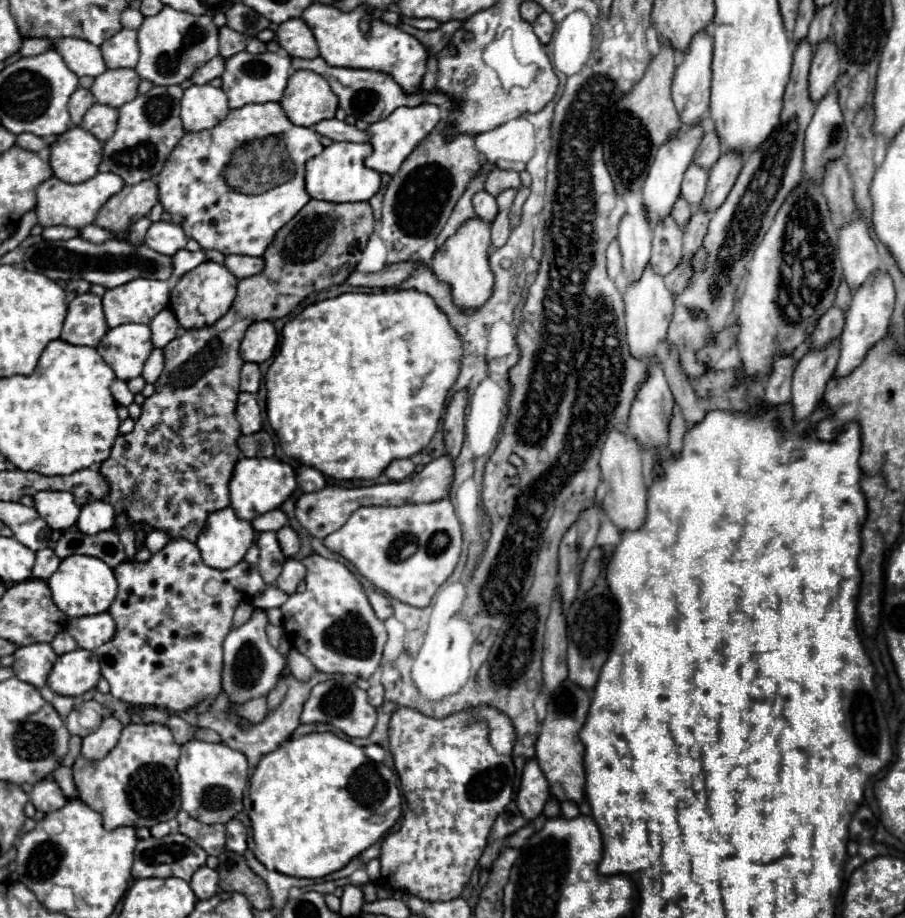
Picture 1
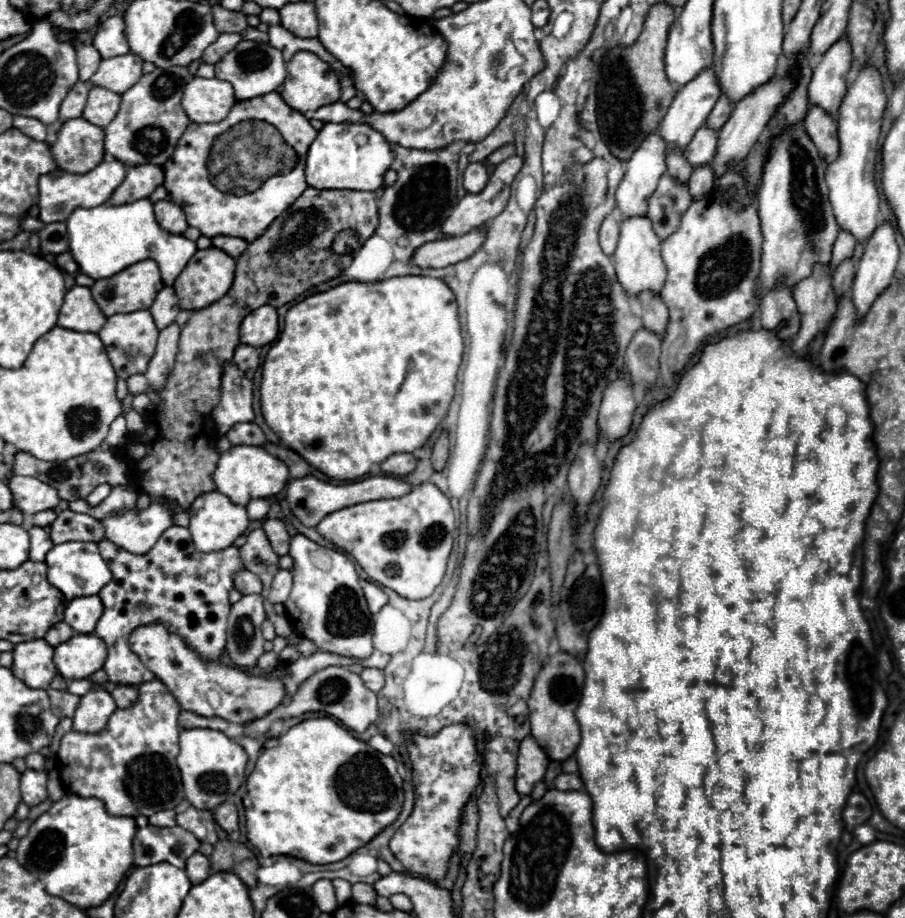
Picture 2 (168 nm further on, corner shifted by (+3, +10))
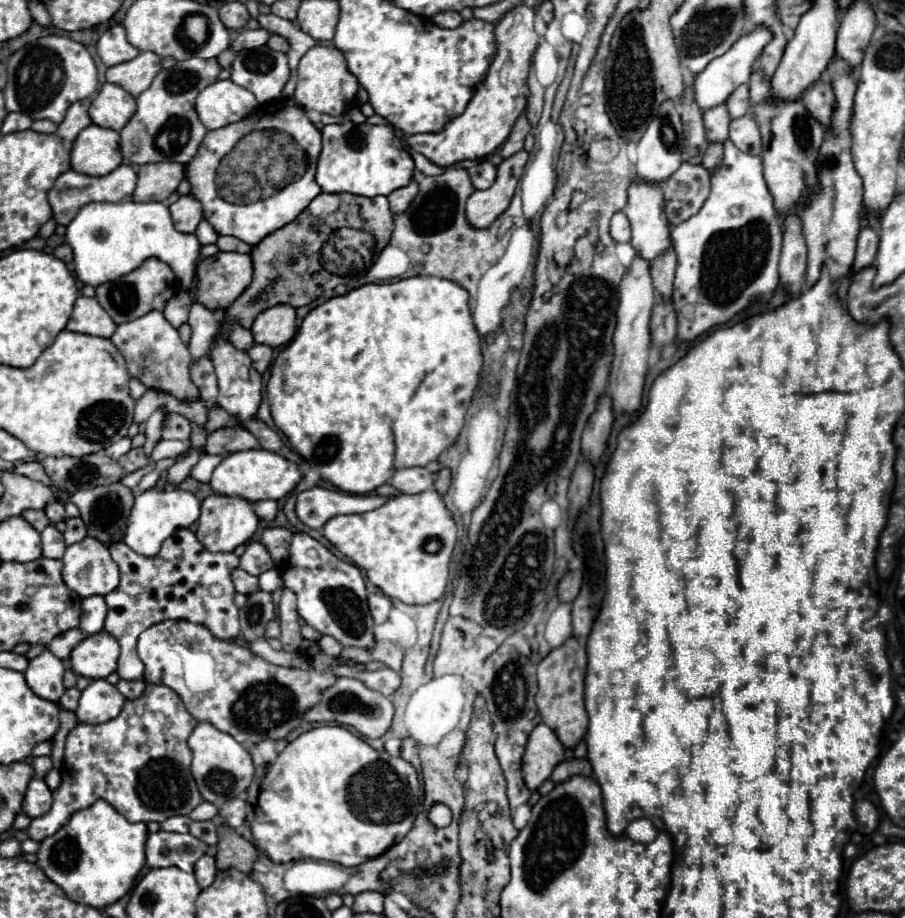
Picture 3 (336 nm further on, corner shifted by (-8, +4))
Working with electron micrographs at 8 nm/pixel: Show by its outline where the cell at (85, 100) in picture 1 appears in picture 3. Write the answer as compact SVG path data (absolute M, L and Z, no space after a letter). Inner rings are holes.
M85 98L85 100L79 100L79 102L75 102L75 104L69 106L63 122L61 122L59 128L57 128L57 134L59 134L63 140L75 142L77 134L91 124L89 104L91 104L91 100Z

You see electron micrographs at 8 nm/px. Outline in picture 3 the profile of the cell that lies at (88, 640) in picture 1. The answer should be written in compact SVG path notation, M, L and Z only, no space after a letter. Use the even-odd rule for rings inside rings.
M95 594L95 596L87 596L81 600L81 624L79 624L79 628L85 634L97 634L99 630L103 630L105 616L107 616L107 604L105 604L103 596Z

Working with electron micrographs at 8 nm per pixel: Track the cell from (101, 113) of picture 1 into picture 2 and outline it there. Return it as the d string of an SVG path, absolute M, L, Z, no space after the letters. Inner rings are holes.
M94 86L88 94L88 102L86 102L86 108L84 108L84 118L100 128L108 126L116 112L120 108L120 96L106 90L106 88L100 88L100 86Z

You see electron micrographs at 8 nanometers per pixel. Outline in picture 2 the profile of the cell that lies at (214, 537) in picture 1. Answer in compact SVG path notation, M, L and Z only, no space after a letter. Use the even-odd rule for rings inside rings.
M206 492L194 500L190 506L190 532L194 538L194 546L198 552L218 552L234 544L238 536L242 536L248 528L248 514L244 506L232 504L228 496L220 492Z

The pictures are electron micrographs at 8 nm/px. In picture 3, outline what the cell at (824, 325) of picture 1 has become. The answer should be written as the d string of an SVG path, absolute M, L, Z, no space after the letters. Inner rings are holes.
M867 226L859 232L859 240L857 240L857 254L855 254L855 272L861 270L863 266L869 266L875 260L877 254L877 246L879 246L879 234L875 228Z

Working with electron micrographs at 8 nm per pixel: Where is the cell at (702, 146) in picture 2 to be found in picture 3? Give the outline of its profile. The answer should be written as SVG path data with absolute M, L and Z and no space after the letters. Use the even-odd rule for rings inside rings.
M725 102L719 106L713 106L703 112L703 122L707 130L707 140L709 142L725 142L727 140L727 130L729 130L729 112Z

